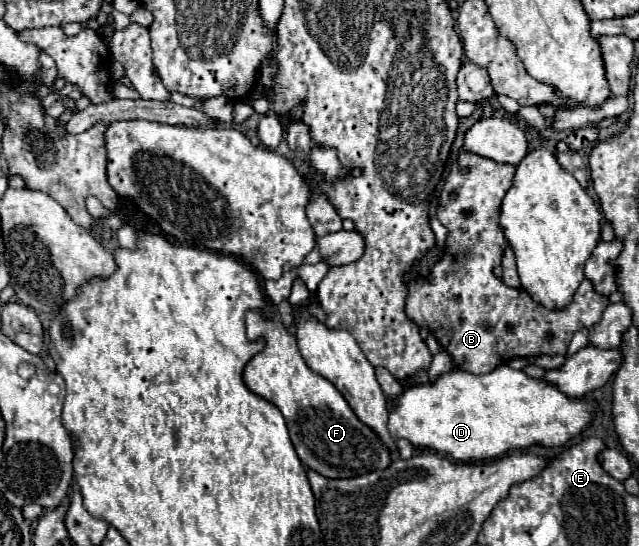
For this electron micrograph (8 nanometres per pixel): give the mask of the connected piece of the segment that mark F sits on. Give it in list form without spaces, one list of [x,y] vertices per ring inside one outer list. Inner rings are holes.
[[[250,311],[246,315],[246,335],[250,339],[266,337],[266,347],[244,367],[244,383],[252,393],[268,399],[282,411],[290,439],[304,467],[328,479],[348,479],[390,465],[390,453],[376,433],[358,421],[346,399],[328,379],[306,365],[298,351],[296,337],[280,321],[262,319],[258,313]]]

